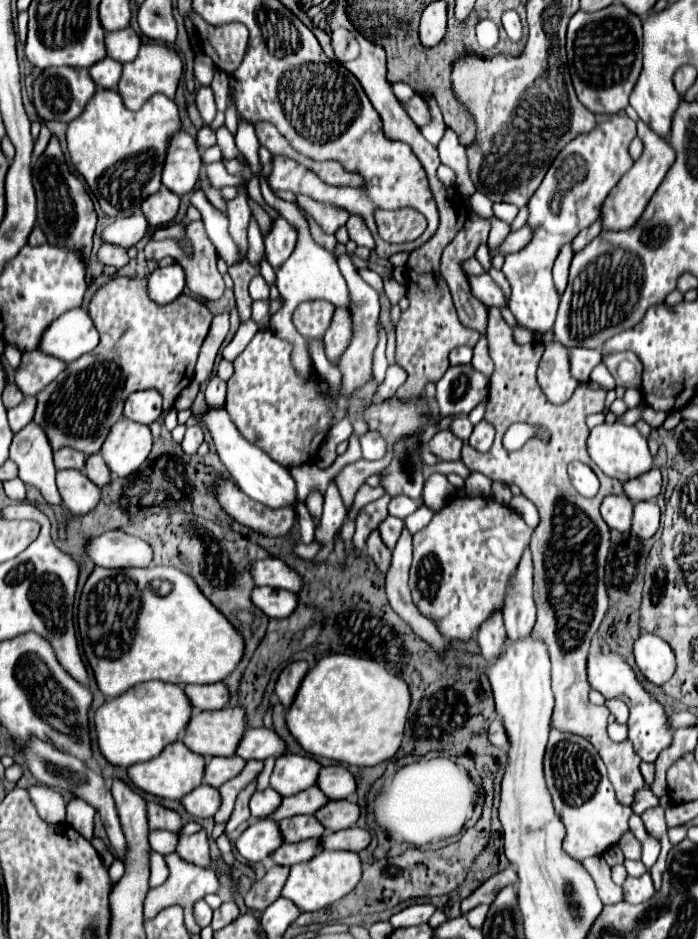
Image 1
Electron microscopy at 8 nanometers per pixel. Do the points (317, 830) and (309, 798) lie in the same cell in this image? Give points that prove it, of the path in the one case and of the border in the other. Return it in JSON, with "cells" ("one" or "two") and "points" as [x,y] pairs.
{"cells":"two","points":[[277,822],[287,820],[288,817],[295,817],[300,815],[314,815]]}

